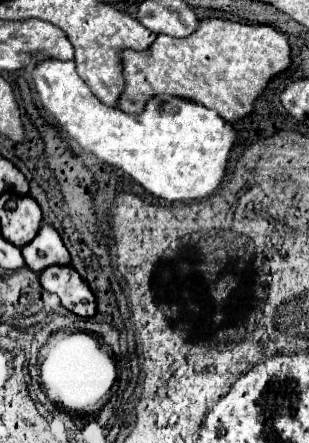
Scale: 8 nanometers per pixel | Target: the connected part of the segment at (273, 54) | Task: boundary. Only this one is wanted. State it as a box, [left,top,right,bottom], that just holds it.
[118,16,290,122]

